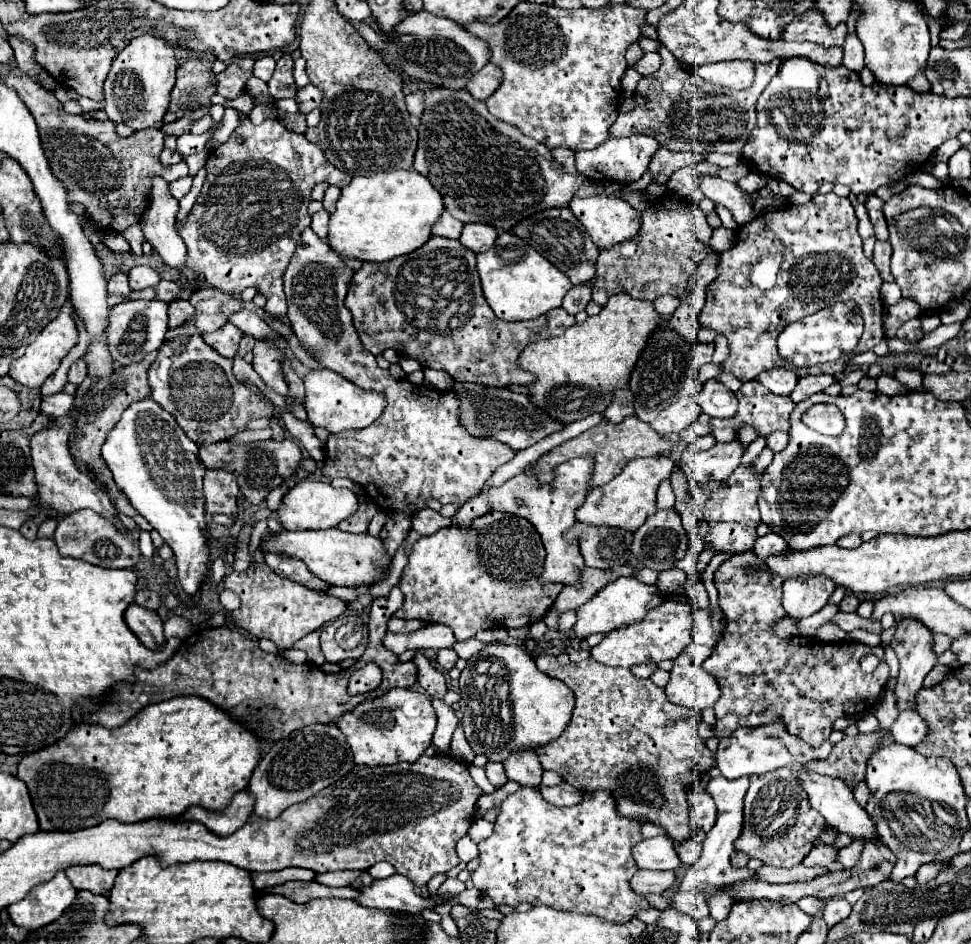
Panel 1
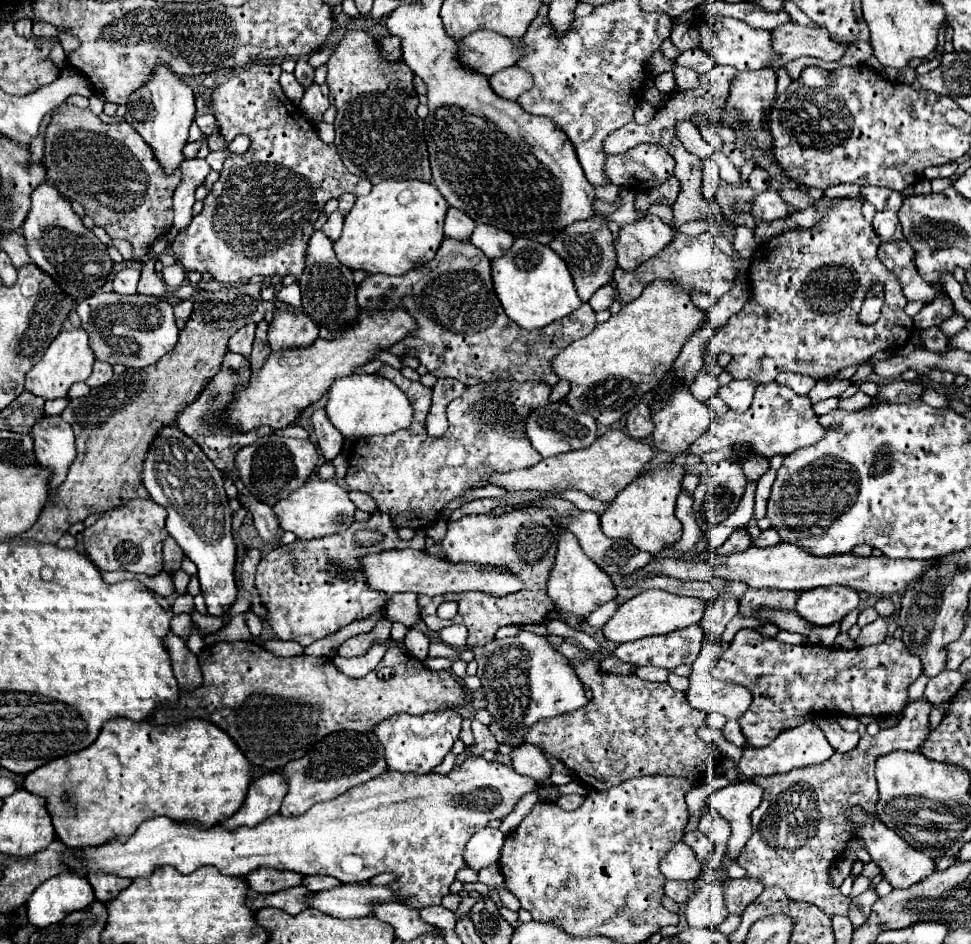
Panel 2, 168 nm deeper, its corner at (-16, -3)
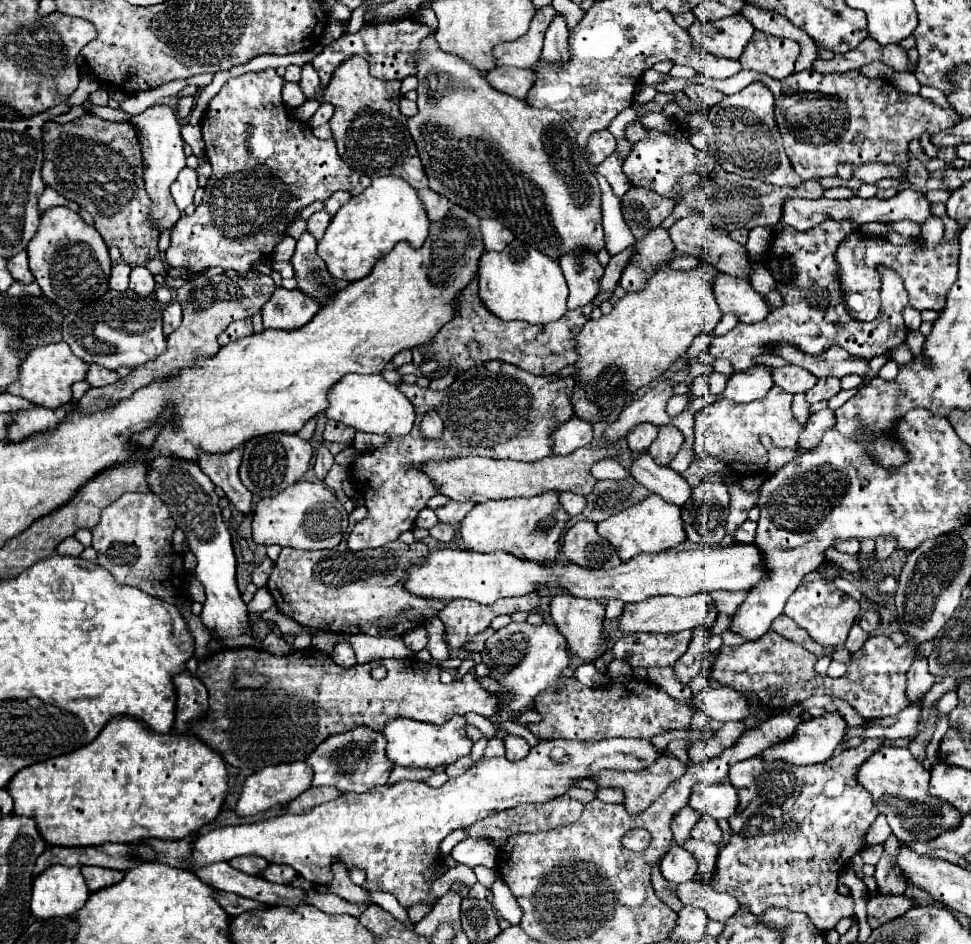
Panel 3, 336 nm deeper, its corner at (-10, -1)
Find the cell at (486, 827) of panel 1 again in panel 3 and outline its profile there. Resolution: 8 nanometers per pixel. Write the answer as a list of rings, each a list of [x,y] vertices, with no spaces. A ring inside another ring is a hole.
[[[466,838],[466,840],[458,842],[454,846],[454,850],[450,852],[450,856],[458,864],[466,864],[470,868],[476,868],[476,866],[494,868],[496,866],[496,854],[498,854],[498,850],[486,838]]]

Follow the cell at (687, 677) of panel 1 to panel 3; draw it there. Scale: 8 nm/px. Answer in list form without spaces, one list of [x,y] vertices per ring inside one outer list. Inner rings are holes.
[[[708,686],[700,692],[694,692],[692,702],[708,718],[716,718],[722,722],[744,720],[748,714],[746,698],[736,690],[730,690],[728,686],[720,686],[720,688]]]

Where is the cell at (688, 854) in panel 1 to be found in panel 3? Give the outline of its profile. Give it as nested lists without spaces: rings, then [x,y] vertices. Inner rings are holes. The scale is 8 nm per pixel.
[[[686,806],[682,808],[676,816],[674,816],[674,822],[672,822],[672,834],[674,834],[674,842],[678,846],[684,846],[690,838],[692,838],[692,826],[696,824],[698,820],[698,814],[694,808]]]

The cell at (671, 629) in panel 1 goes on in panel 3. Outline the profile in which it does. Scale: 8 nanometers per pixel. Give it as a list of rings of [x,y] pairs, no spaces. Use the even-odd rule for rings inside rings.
[[[690,630],[676,634],[628,634],[612,646],[612,654],[614,658],[628,662],[632,668],[674,666],[678,658],[686,652],[690,638]]]

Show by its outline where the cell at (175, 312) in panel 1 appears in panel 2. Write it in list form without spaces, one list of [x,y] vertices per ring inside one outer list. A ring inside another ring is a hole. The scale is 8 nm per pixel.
[[[182,300],[174,306],[174,318],[176,318],[178,328],[184,328],[186,320],[190,318],[190,312],[192,312],[192,302],[190,300]]]

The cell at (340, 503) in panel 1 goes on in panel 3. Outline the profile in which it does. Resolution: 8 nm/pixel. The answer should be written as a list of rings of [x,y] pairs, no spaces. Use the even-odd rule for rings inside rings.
[[[296,482],[284,492],[256,504],[252,538],[258,544],[280,544],[302,550],[334,548],[348,530],[348,512],[324,482]]]

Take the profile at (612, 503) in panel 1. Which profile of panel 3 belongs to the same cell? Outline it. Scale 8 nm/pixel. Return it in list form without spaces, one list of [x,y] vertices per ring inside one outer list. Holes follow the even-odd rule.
[[[650,492],[642,502],[598,522],[598,534],[610,540],[610,544],[618,550],[622,562],[642,554],[642,552],[662,552],[668,548],[678,546],[686,540],[682,520],[680,520],[680,506],[662,502],[662,498]]]

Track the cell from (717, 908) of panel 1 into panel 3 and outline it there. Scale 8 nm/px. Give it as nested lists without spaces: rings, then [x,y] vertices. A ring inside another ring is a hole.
[[[692,838],[692,842],[686,844],[686,850],[690,850],[698,860],[698,876],[704,880],[712,880],[718,864],[718,846]]]

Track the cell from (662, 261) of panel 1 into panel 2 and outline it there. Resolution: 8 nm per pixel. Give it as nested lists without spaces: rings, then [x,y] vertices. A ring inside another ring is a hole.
[[[676,232],[674,240],[662,252],[658,252],[654,258],[650,258],[642,266],[638,266],[638,270],[624,272],[618,268],[614,272],[614,284],[618,288],[618,298],[622,300],[622,304],[632,302],[644,290],[644,286],[654,280],[670,280],[670,282],[680,284],[686,292],[698,290],[698,292],[706,292],[706,294],[720,298],[732,290],[736,278],[738,278],[738,272],[736,272],[734,262],[714,246],[712,236],[708,232],[702,236],[696,236],[696,238]]]

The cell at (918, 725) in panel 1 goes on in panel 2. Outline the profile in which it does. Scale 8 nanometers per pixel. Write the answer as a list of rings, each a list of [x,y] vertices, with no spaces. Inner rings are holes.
[[[922,696],[920,700],[908,702],[904,716],[894,728],[880,730],[876,736],[864,734],[858,746],[846,754],[836,752],[822,764],[796,768],[788,774],[750,778],[750,782],[764,790],[764,796],[762,804],[750,816],[754,834],[738,856],[738,864],[748,872],[746,878],[760,880],[766,888],[778,886],[790,900],[810,902],[828,916],[848,916],[850,898],[830,886],[828,876],[828,868],[844,856],[848,842],[854,838],[854,824],[848,820],[846,810],[860,806],[864,812],[878,816],[878,786],[874,778],[876,758],[892,750],[918,750],[930,732],[930,712],[932,702]],[[772,814],[778,816],[776,828],[766,830],[766,816]]]

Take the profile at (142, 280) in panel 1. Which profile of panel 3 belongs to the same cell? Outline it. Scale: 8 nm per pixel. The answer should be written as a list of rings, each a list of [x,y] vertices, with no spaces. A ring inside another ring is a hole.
[[[134,266],[132,274],[130,274],[130,288],[138,294],[138,296],[150,296],[156,290],[156,282],[152,272],[146,266]]]

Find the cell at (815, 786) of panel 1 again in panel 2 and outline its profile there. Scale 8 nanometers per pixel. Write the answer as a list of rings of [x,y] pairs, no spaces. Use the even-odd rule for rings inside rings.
[[[850,808],[848,812],[850,812],[850,818],[856,822],[856,836],[866,840],[866,850],[868,850],[868,854],[870,854],[872,860],[882,868],[882,874],[884,874],[884,878],[892,884],[892,888],[908,888],[908,886],[920,882],[922,878],[930,876],[932,872],[936,872],[936,862],[934,862],[930,856],[914,850],[914,848],[912,848],[906,840],[902,840],[896,832],[892,832],[890,828],[886,828],[878,818],[866,814],[866,812],[860,810],[860,808]]]

